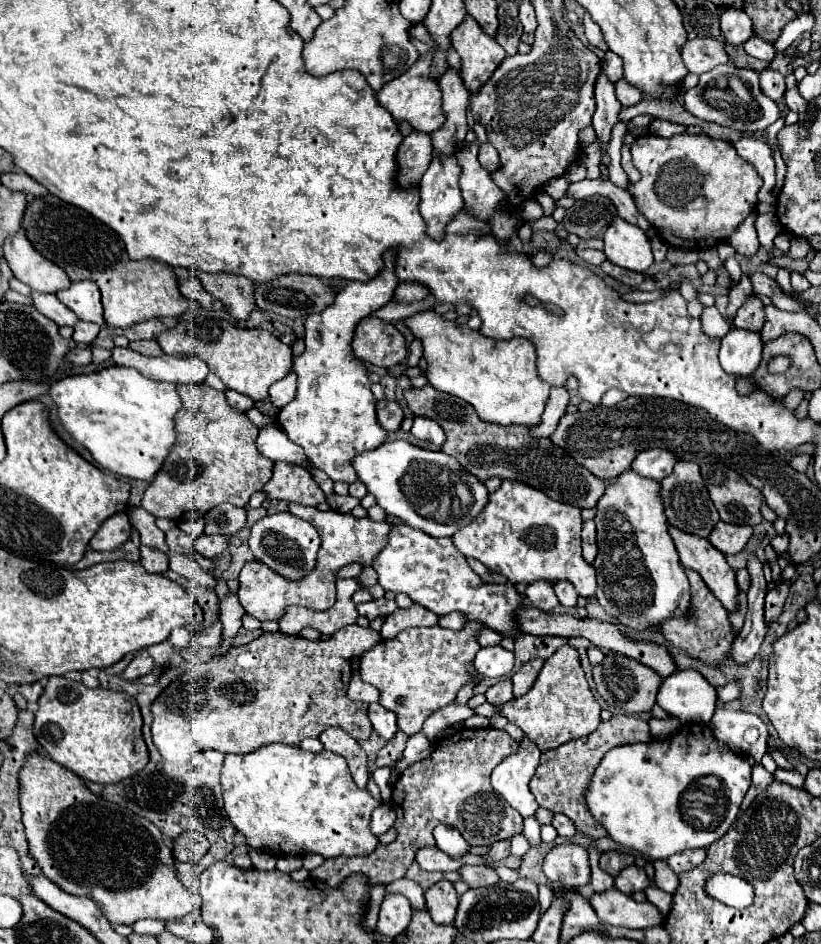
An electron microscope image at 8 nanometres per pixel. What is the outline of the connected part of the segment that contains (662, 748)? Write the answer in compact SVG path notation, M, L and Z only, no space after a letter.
M685 724L667 740L625 744L609 750L593 776L585 798L591 814L607 828L615 842L643 852L653 860L667 860L677 852L707 848L719 840L735 822L749 786L751 764L747 758L733 754L729 746L717 742L707 724Z

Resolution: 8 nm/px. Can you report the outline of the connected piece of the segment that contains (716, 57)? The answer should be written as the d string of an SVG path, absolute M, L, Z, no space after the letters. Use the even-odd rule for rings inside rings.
M711 38L687 40L683 44L681 58L683 58L687 70L693 74L709 72L717 64L729 64L729 56L727 56L725 48L721 46L721 42L711 40Z

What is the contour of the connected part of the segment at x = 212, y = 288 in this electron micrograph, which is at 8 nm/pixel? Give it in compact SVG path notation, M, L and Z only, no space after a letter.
M191 270L191 274L199 278L205 290L219 298L235 318L245 320L255 308L253 282L247 278L241 278L239 274L209 274L203 270Z

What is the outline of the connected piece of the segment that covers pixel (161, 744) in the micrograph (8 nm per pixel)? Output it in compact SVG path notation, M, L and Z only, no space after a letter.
M351 624L339 632L335 632L329 640L305 640L301 636L289 636L289 634L281 634L281 632L265 632L261 634L257 640L245 644L245 646L233 646L225 656L215 656L211 658L209 662L205 664L191 664L187 668L187 674L181 676L179 680L175 680L173 684L169 684L165 688L165 692L155 700L153 704L153 724L151 724L151 732L153 732L153 742L155 746L159 748L161 756L169 762L175 762L175 764L185 764L187 758L195 752L195 750L205 750L205 748L215 748L215 750L221 750L225 754L249 754L261 746L267 746L271 742L281 742L281 744L299 744L303 738L319 738L319 734L329 728L329 726L339 726L343 728L345 732L349 732L355 740L367 740L373 732L371 728L371 722L367 718L367 708L369 704L365 702L351 702L347 698L347 686L349 686L349 678L351 678L351 656L355 654L363 654L367 650L371 650L377 642L381 642L381 636L379 632L371 630L371 628L361 628L357 624Z

